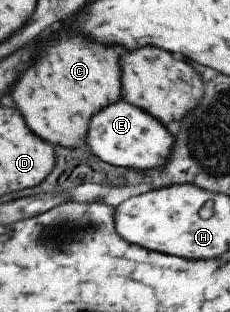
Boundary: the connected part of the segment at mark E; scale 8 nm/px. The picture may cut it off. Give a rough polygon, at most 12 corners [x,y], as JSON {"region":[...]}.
{"region":[[123,99],[89,119],[91,153],[134,172],[173,153],[171,128]]}

